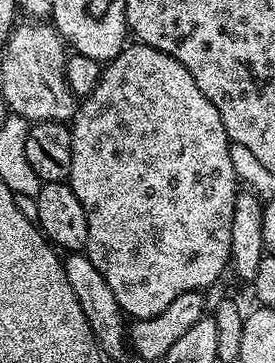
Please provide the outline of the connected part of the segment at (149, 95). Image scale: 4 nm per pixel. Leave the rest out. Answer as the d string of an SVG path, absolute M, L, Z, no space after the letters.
M135 41L124 46L121 52L110 63L100 70L97 89L89 93L78 104L75 118L70 120L71 144L73 145L73 165L71 166L70 185L73 193L77 193L77 201L81 201L81 209L85 209L85 217L89 225L89 237L85 254L93 265L97 265L97 273L105 277L109 289L113 289L113 297L117 297L117 305L124 316L132 320L148 319L161 309L166 309L181 293L208 289L228 270L231 263L230 237L232 236L232 222L234 203L237 196L237 180L233 171L232 158L229 157L232 142L227 137L227 130L221 121L221 113L213 109L213 101L197 89L197 81L172 55L161 53L149 45Z

